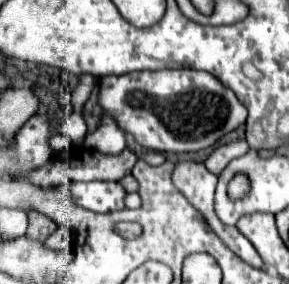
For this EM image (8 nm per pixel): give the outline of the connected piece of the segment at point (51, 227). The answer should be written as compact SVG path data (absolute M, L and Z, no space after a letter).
M28 210L28 230L26 230L26 236L32 238L32 240L46 240L52 232L56 232L58 224L52 222L48 216L36 212L36 210Z

